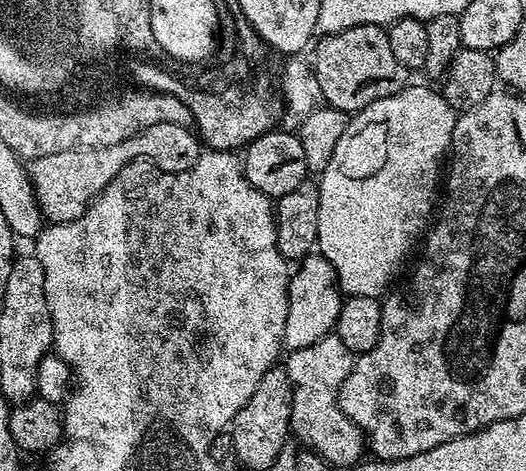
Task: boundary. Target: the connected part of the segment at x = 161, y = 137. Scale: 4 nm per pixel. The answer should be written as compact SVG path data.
M157 123L139 135L111 147L83 146L81 149L54 153L29 160L28 176L43 220L50 223L76 221L113 179L123 174L129 163L151 159L159 172L171 175L191 167L200 154L200 140L193 130L171 123Z

